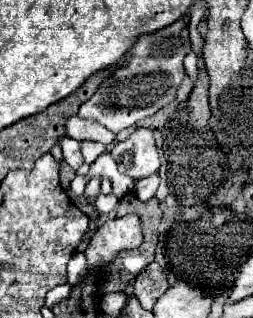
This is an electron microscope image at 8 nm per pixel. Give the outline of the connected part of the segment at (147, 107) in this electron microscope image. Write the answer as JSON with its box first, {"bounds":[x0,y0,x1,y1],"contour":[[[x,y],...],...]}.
{"bounds":[78,20,190,132],"contour":[[[182,20],[166,26],[160,32],[142,36],[126,54],[128,64],[118,68],[94,92],[94,96],[80,106],[78,116],[96,120],[112,132],[120,132],[124,128],[134,126],[138,120],[156,114],[160,108],[176,100],[176,90],[184,78],[182,60],[186,56],[188,44],[190,44],[190,36]]]}

